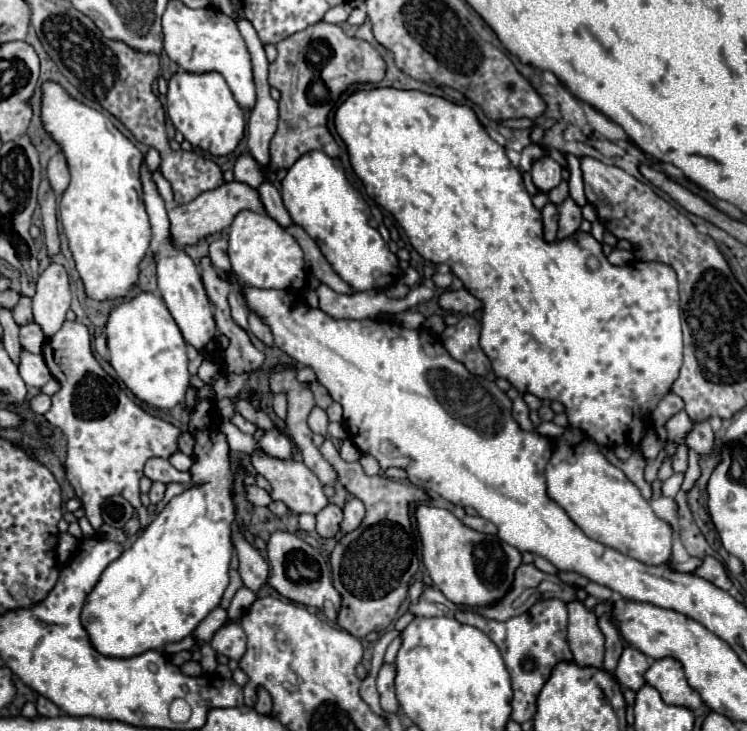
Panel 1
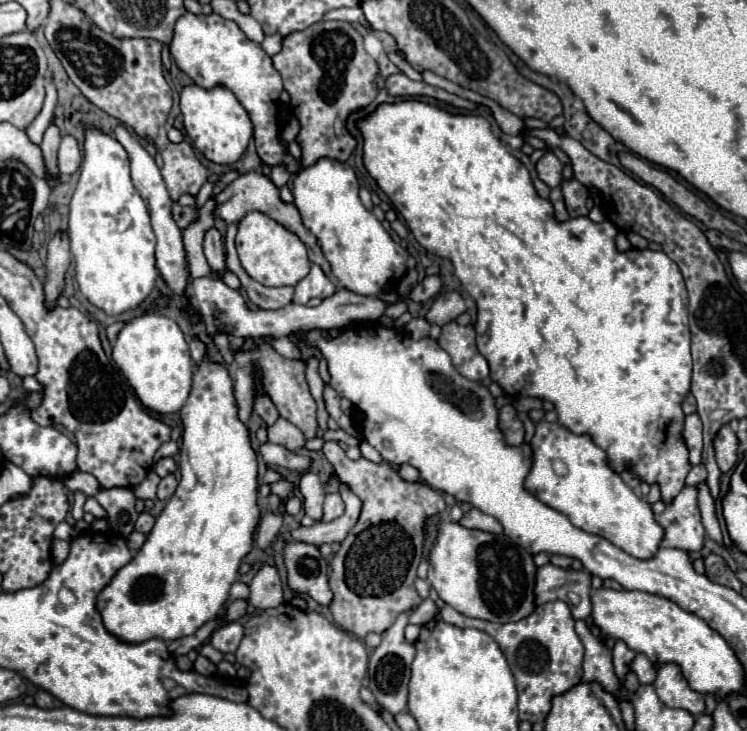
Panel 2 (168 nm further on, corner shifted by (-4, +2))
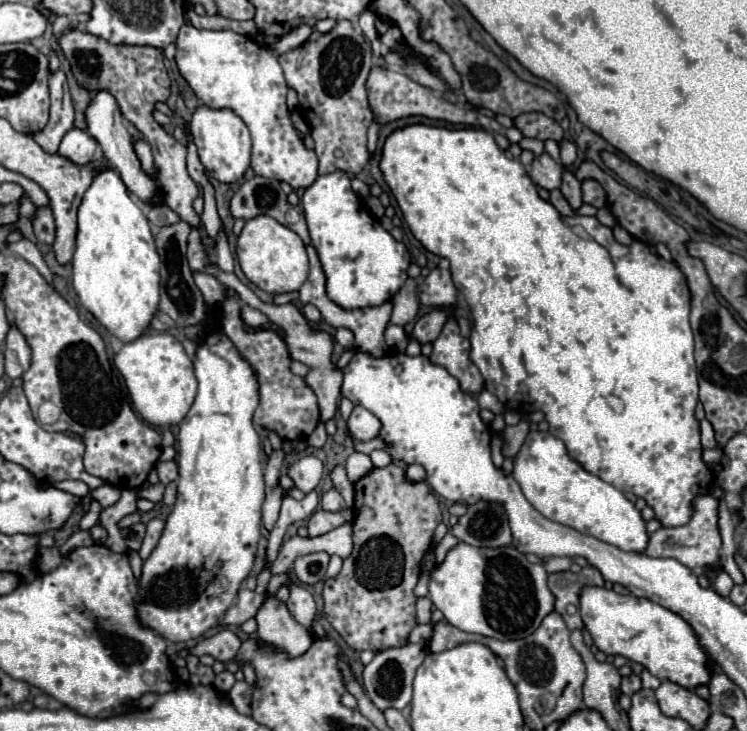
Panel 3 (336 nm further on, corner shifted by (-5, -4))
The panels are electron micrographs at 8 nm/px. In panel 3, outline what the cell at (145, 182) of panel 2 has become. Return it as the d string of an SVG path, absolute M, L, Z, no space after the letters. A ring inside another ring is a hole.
M96 91L86 107L86 123L88 123L88 133L98 141L98 145L102 147L102 153L104 157L108 159L108 163L120 173L124 185L128 187L130 193L134 193L140 201L144 203L162 203L162 197L158 193L158 185L156 185L156 179L148 177L142 169L140 169L140 161L134 153L134 147L132 147L132 137L128 135L126 131L126 121L120 113L120 107L116 103L116 99L108 93L108 91Z

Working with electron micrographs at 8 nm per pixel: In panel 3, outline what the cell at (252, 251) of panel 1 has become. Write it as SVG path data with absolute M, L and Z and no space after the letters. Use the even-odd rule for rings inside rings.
M258 215L246 221L235 250L244 275L266 293L292 293L302 287L308 277L308 255L302 239L276 219Z

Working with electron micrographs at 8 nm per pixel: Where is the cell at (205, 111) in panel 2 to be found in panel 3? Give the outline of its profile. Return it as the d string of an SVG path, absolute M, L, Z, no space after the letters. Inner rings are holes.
M198 107L192 121L190 131L194 135L194 143L198 145L198 156L206 173L220 183L240 181L250 165L250 133L246 123L228 109L208 109Z

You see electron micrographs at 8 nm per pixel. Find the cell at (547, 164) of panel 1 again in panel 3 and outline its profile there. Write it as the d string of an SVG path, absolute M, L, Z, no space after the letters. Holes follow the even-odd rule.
M542 153L542 155L538 155L538 157L532 161L530 179L532 179L538 187L544 187L544 189L552 191L552 189L558 189L558 187L560 187L560 183L562 183L562 173L564 173L564 167L558 165L548 153Z

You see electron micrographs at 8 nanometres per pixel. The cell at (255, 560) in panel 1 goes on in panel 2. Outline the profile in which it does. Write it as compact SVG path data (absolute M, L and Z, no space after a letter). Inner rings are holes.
M267 563L261 565L259 571L255 573L249 589L251 589L249 603L253 607L269 609L269 607L277 607L283 603L281 579L279 579L279 573L273 565L267 565Z

